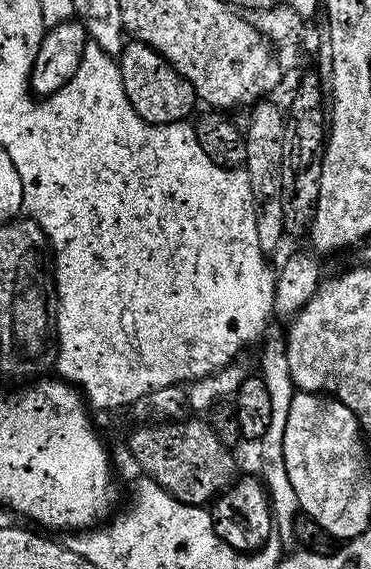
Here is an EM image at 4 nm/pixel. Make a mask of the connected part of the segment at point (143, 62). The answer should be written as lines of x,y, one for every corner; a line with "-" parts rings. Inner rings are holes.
136,40
130,41
119,57
119,65
127,100
131,100
134,112
144,122
153,126
170,126
176,122
184,122
190,117
188,114
199,106
193,85
155,48

